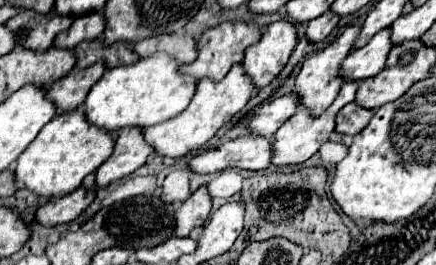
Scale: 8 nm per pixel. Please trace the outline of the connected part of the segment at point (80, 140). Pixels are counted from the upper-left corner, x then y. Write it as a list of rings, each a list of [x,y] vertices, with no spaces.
[[[80,107],[66,115],[56,115],[44,129],[40,129],[40,137],[36,137],[36,141],[32,141],[32,145],[28,145],[28,149],[16,159],[16,185],[38,197],[64,197],[76,191],[82,179],[94,173],[112,155],[112,141],[112,133],[100,133],[100,129],[84,125],[84,113],[80,113]]]

